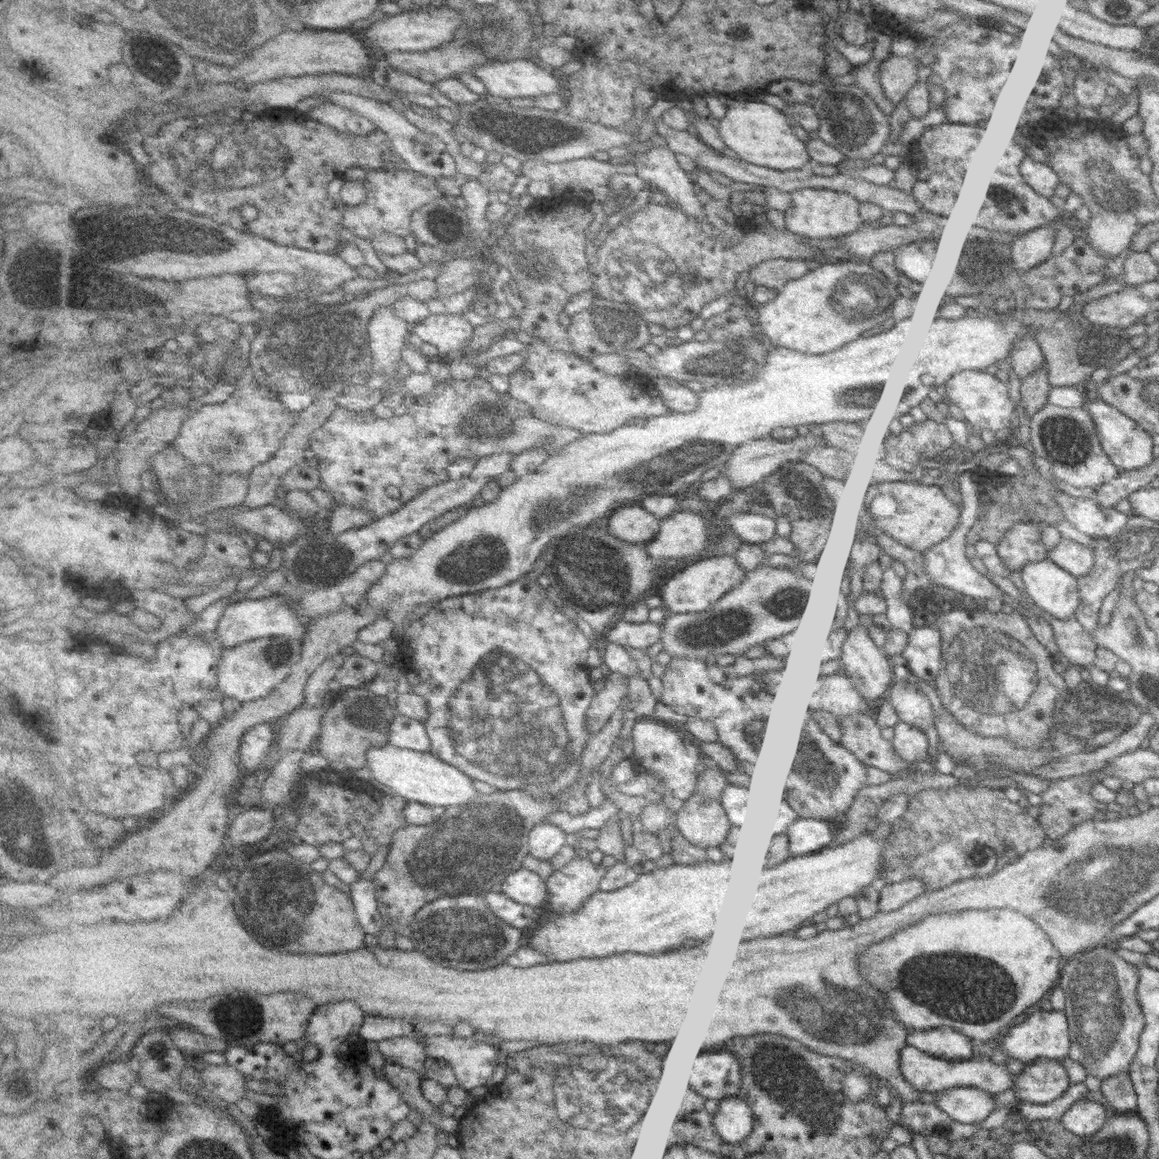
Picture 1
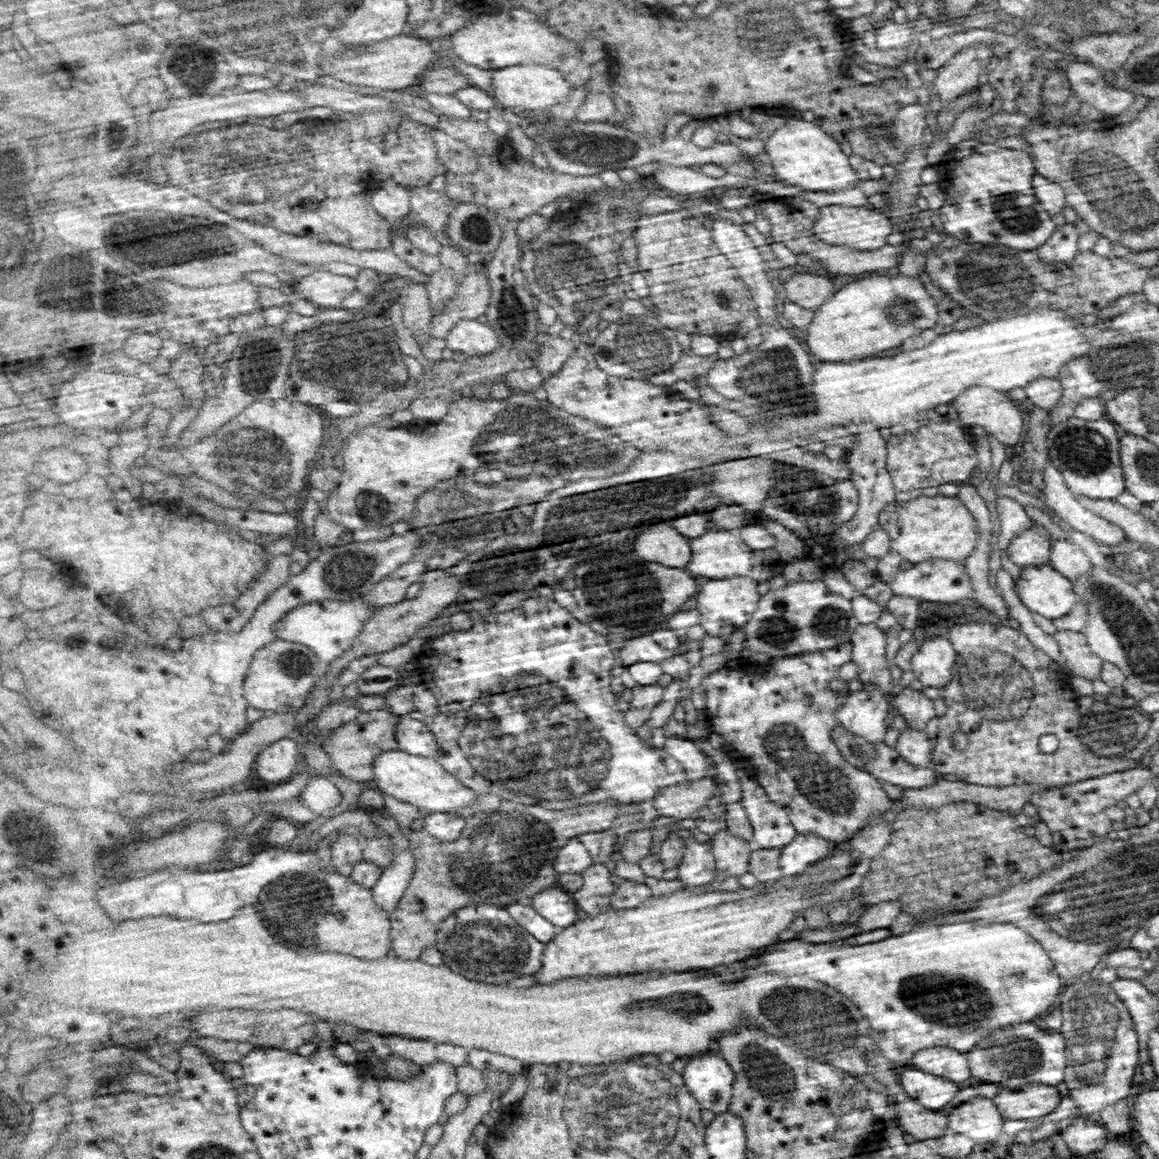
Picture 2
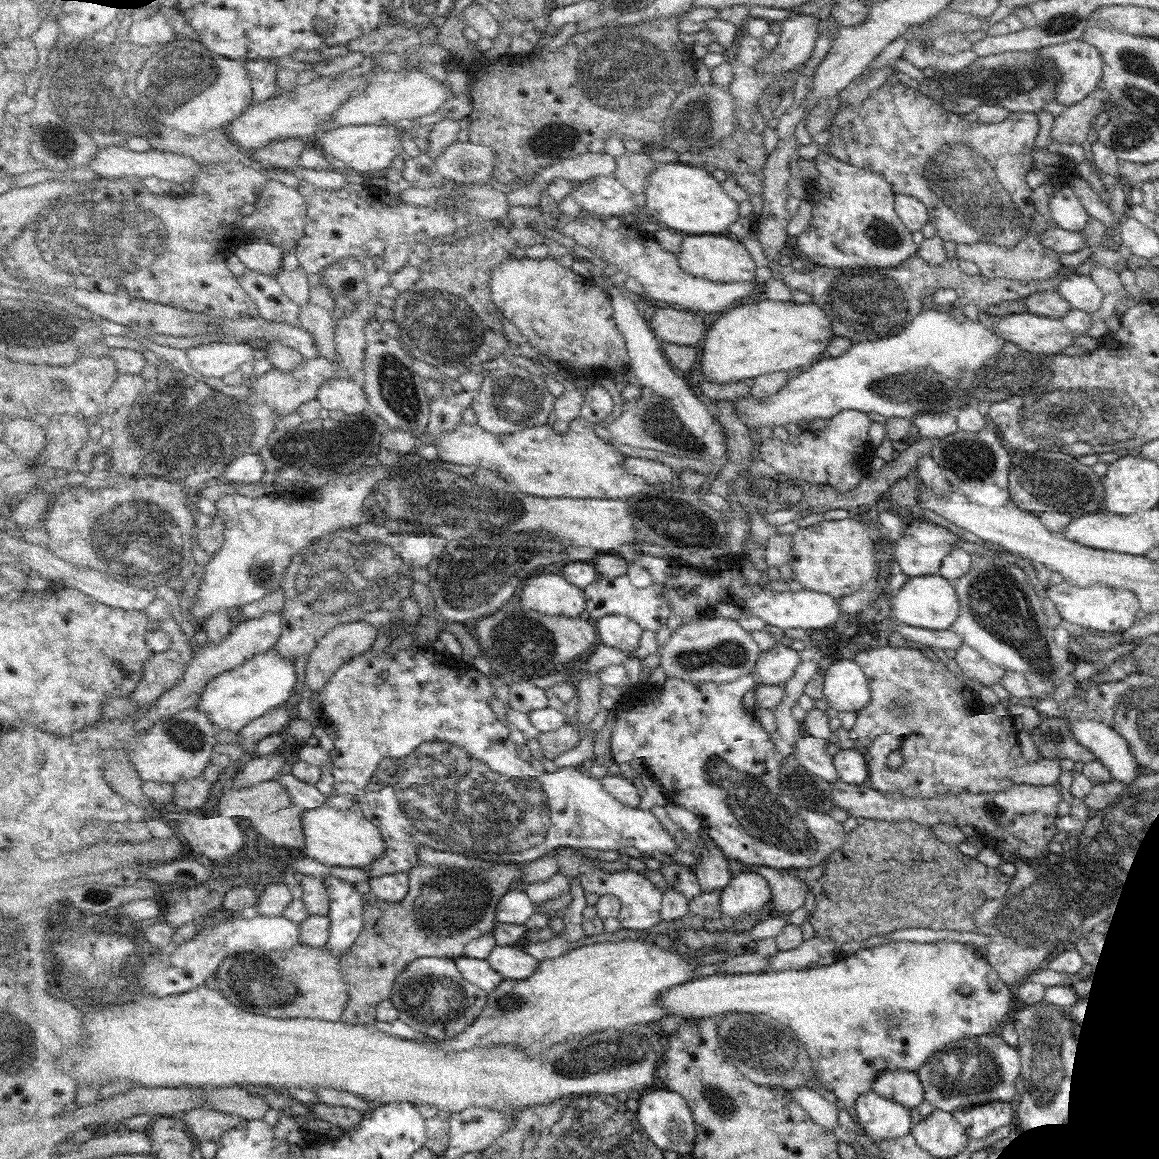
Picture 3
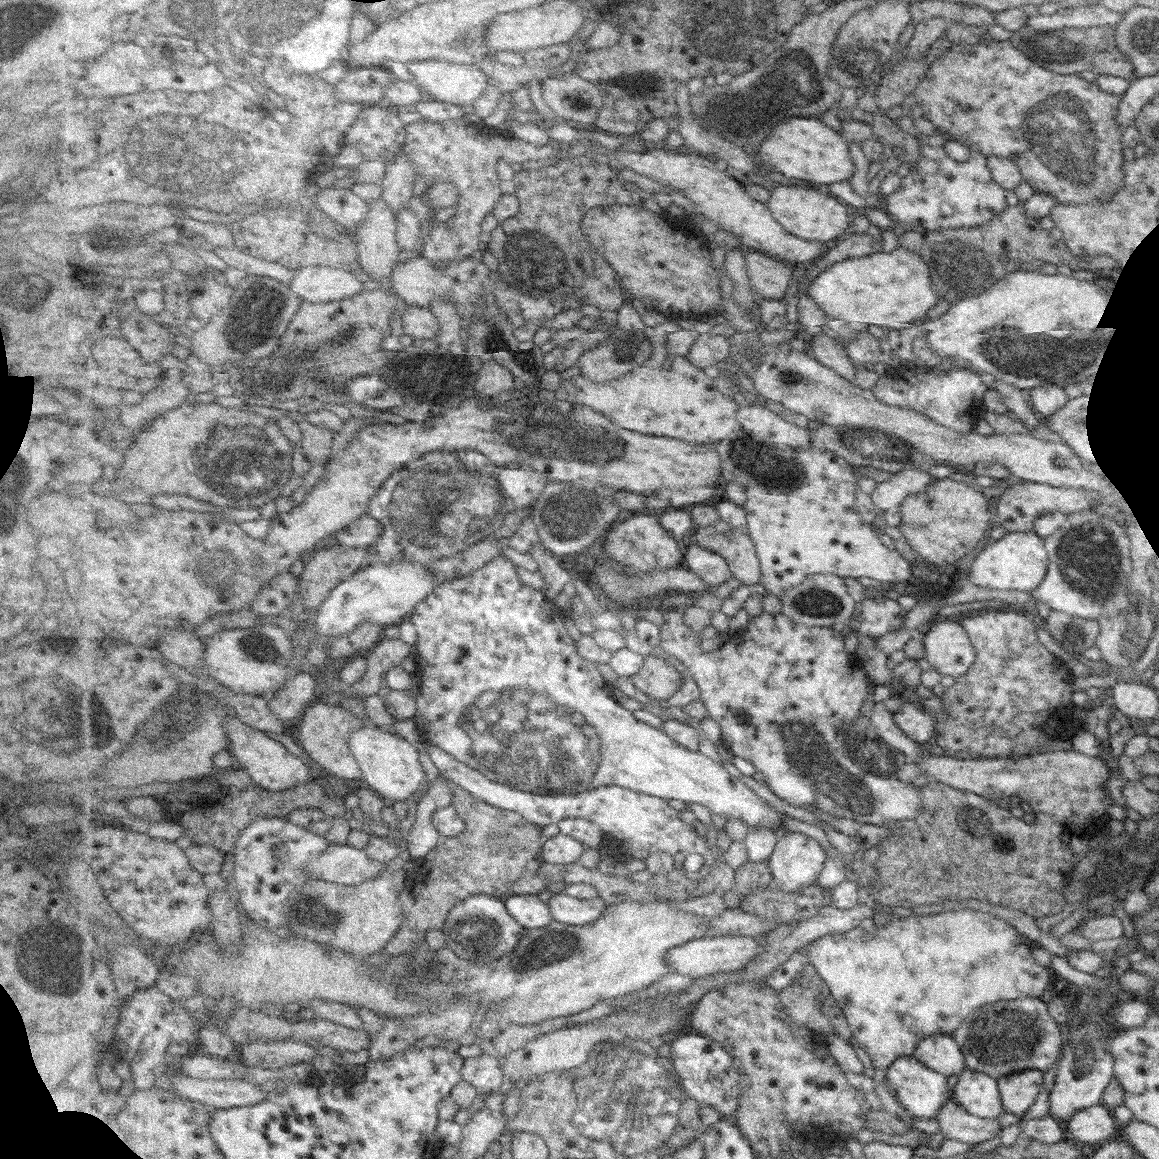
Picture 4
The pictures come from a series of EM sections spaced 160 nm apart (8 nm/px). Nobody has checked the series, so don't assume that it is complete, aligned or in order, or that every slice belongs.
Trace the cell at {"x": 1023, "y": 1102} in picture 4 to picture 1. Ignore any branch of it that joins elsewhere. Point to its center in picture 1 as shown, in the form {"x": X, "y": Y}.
{"x": 1044, "y": 1082}

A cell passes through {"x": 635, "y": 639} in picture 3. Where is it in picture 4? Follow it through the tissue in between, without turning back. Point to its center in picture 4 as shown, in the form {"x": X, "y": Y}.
{"x": 715, "y": 570}

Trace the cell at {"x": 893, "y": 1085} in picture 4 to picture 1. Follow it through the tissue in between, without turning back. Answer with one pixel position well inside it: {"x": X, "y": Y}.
{"x": 922, "y": 1071}

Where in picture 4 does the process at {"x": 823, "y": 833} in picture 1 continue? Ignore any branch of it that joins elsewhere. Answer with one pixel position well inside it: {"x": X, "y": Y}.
{"x": 799, "y": 863}

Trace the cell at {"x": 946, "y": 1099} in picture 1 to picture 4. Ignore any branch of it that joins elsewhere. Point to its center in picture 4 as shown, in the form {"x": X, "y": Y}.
{"x": 978, "y": 1094}

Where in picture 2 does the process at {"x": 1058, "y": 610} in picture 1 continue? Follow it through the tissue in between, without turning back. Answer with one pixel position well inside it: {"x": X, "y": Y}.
{"x": 1043, "y": 591}

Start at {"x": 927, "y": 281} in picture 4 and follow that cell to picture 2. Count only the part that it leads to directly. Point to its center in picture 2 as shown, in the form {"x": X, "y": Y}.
{"x": 873, "y": 314}

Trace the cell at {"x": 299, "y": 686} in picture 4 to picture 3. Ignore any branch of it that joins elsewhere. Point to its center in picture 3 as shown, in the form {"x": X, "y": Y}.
{"x": 191, "y": 795}

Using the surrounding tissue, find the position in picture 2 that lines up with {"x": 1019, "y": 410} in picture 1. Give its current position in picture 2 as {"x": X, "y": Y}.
{"x": 1033, "y": 426}

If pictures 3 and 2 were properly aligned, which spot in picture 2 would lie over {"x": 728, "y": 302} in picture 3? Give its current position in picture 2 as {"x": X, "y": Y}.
{"x": 856, "y": 270}

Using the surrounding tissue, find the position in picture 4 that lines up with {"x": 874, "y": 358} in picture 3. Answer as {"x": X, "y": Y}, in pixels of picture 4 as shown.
{"x": 964, "y": 319}

